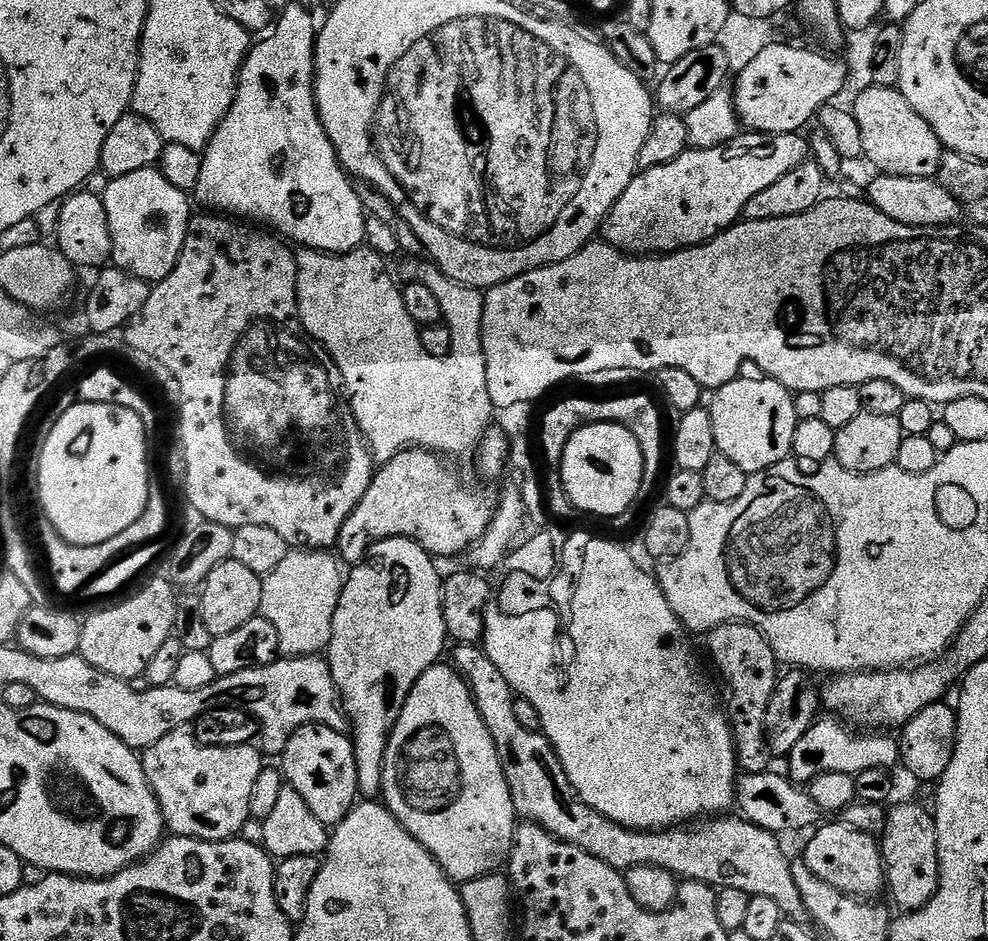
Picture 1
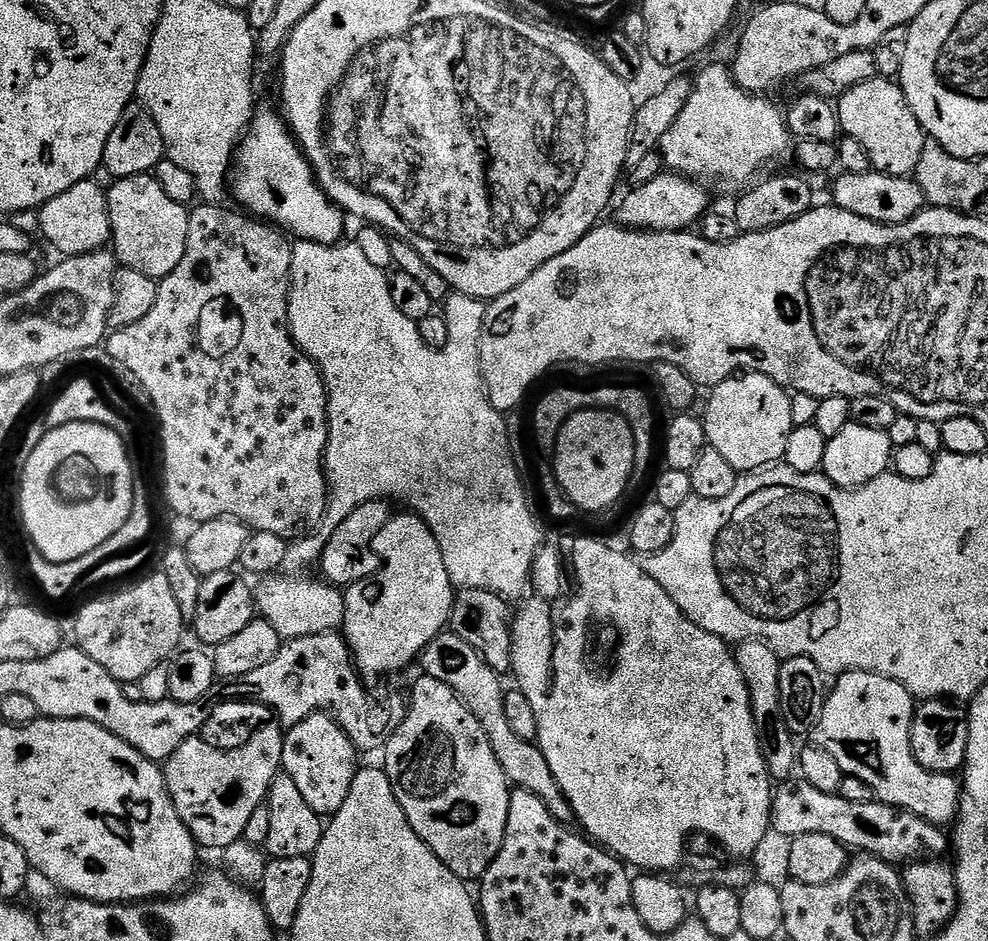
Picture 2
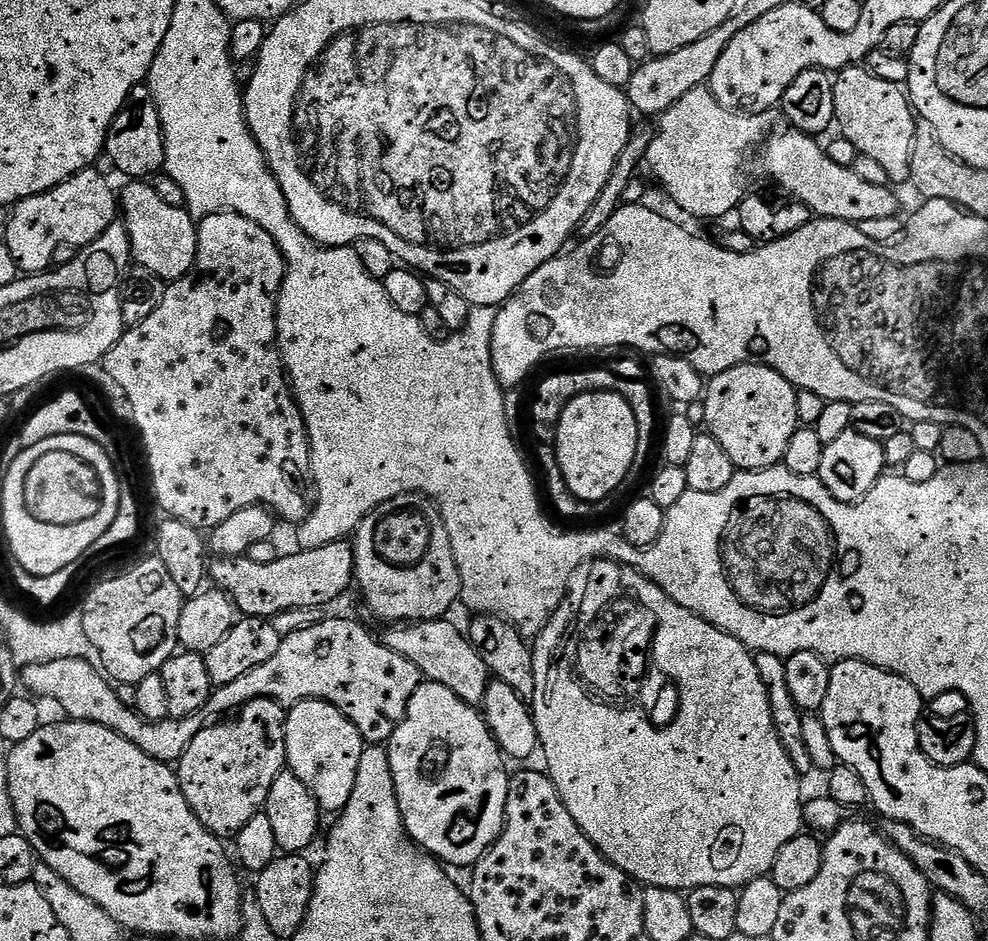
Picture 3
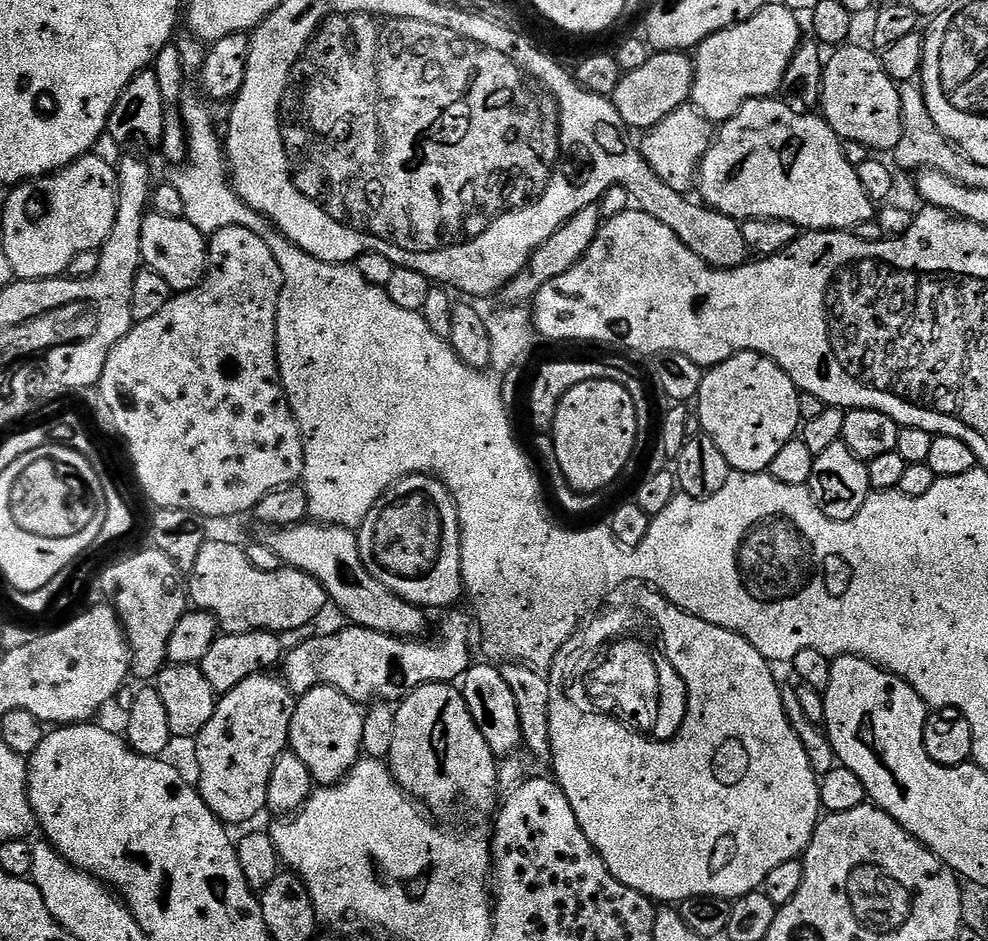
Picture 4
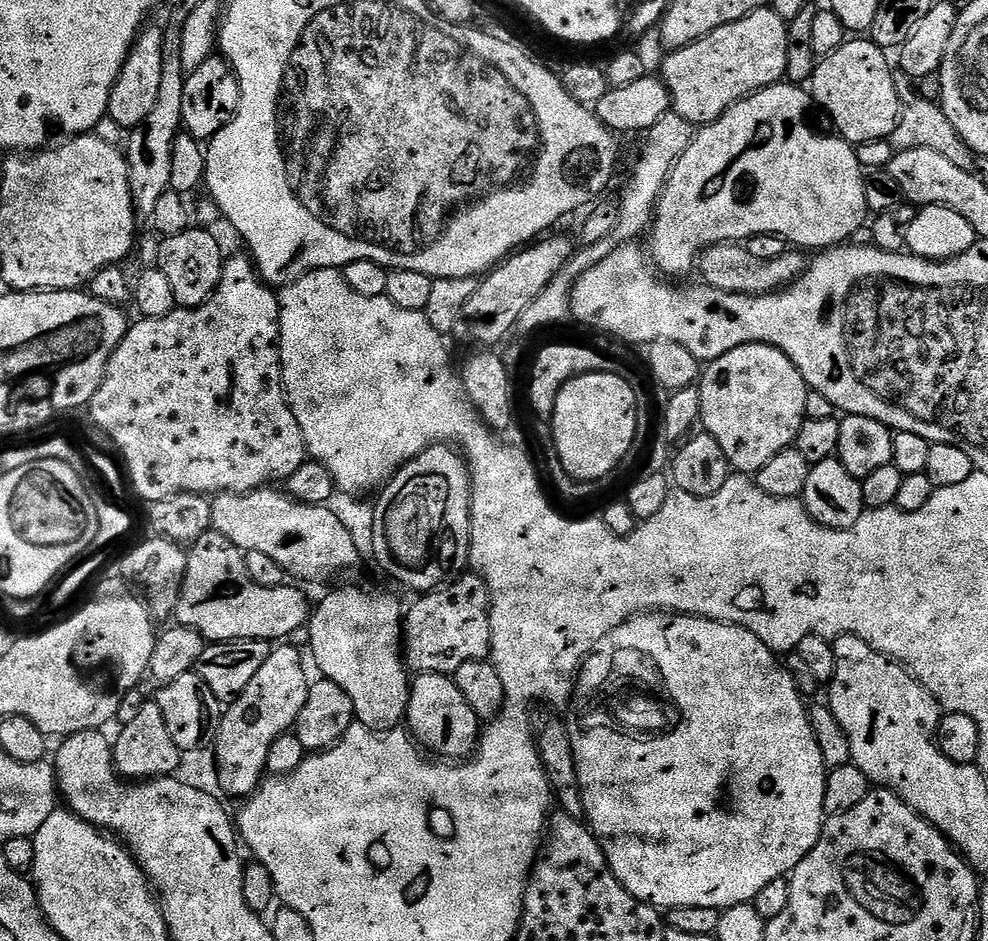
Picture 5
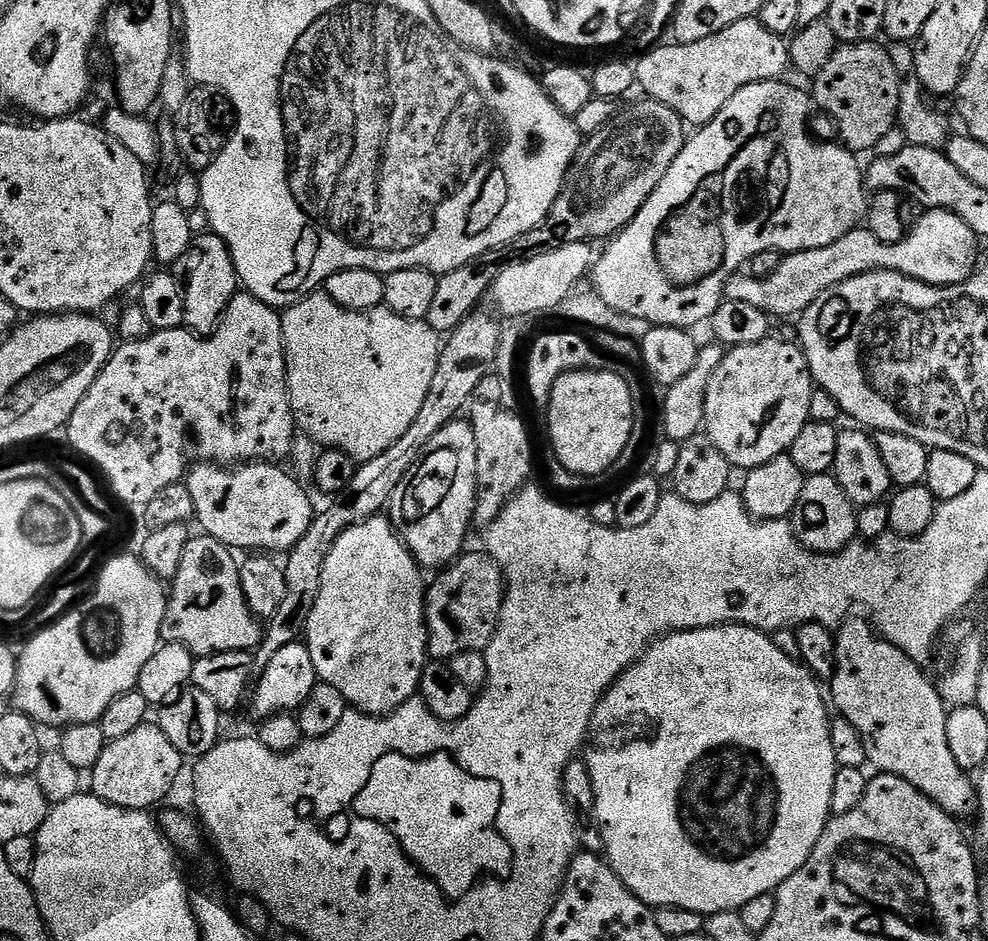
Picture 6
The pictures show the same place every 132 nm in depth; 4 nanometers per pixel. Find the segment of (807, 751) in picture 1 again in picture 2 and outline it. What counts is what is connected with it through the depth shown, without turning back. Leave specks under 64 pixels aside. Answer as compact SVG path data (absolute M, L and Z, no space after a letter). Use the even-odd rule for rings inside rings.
M846 672L839 677L836 689L827 693L820 715L819 743L830 758L843 770L845 776L853 776L872 788L873 797L881 804L904 808L907 812L926 818L931 824L948 826L960 811L962 784L955 775L928 772L918 762L910 746L910 730L914 715L914 698L898 682L873 672Z

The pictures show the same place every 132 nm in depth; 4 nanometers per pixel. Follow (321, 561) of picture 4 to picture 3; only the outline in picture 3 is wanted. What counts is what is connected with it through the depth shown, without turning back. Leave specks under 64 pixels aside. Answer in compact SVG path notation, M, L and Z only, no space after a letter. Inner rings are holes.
M451 619L422 620L416 623L405 622L385 627L382 643L394 650L394 654L402 654L402 658L410 658L414 666L418 666L421 677L425 681L446 686L446 690L454 690L462 702L478 706L484 701L486 686L490 683L490 673L486 662L482 662L478 650L467 638L451 624Z

